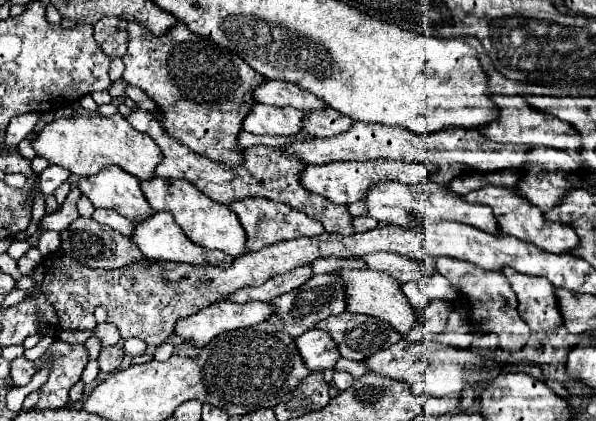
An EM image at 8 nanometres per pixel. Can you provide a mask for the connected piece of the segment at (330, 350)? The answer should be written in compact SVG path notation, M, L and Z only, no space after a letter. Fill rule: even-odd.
M310 329L296 339L298 351L304 359L304 365L310 371L326 371L334 369L336 361L340 359L338 347L334 345L332 337L326 331Z

